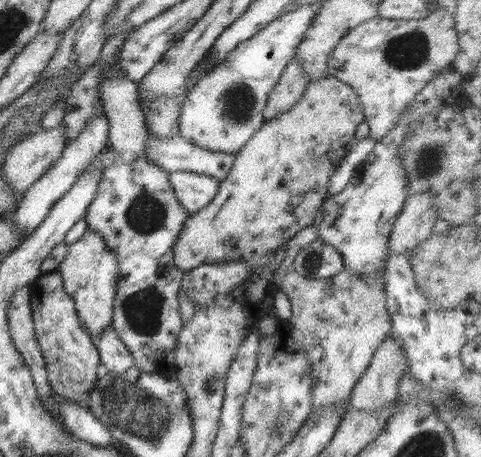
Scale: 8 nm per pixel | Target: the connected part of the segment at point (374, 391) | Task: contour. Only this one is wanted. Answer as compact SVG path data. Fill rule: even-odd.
M387 337L380 343L378 349L374 352L372 361L364 374L358 379L352 389L349 406L352 409L364 411L376 411L394 401L398 396L398 386L402 382L404 370L409 368L407 355L399 340Z

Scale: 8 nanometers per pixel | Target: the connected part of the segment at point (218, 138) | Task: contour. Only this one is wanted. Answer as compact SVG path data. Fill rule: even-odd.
M320 1L298 5L296 10L282 13L278 19L272 20L266 28L252 36L247 41L240 42L222 62L218 62L208 75L202 76L191 86L182 104L179 136L186 141L209 152L222 152L224 154L237 154L250 138L265 124L265 109L270 92L282 77L282 72L298 50L298 44L304 40L314 16L322 8Z

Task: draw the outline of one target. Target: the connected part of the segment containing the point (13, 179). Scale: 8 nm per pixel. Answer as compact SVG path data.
M61 126L42 129L12 146L2 164L4 177L8 179L10 187L20 194L30 188L62 157L68 143L66 127Z

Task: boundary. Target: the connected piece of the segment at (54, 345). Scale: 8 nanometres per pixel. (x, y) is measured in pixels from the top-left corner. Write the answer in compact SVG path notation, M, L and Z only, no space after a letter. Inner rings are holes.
M54 270L52 274L40 275L39 281L31 285L31 310L34 324L34 338L40 346L43 360L46 362L48 380L54 393L62 395L68 401L85 403L86 396L98 381L99 351L94 345L94 337L84 327L78 317L76 303L64 291L62 273Z

